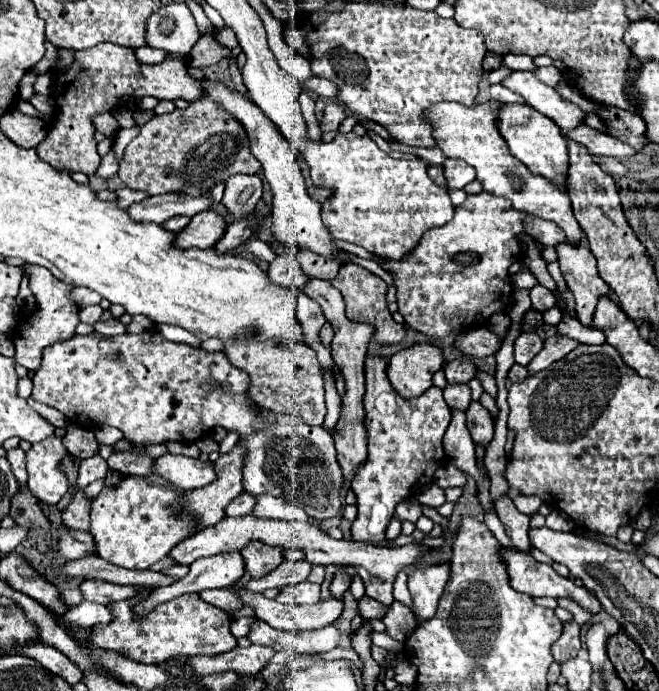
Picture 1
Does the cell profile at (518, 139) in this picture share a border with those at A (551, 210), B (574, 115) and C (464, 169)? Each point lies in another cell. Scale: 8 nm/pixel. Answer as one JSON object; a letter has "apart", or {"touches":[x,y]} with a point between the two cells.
{"A":{"touches":[520,159]},"B":{"touches":[544,115]},"C":"apart"}

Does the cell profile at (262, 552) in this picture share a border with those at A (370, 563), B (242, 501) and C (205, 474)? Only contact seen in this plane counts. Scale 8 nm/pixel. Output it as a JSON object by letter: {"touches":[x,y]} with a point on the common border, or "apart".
{"A":{"touches":[264,543]},"B":"apart","C":"apart"}

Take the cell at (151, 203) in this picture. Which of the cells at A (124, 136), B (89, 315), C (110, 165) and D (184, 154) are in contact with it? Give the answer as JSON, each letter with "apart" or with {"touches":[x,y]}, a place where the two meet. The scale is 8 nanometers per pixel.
{"A":"apart","B":"apart","C":"apart","D":{"touches":[177,193]}}

